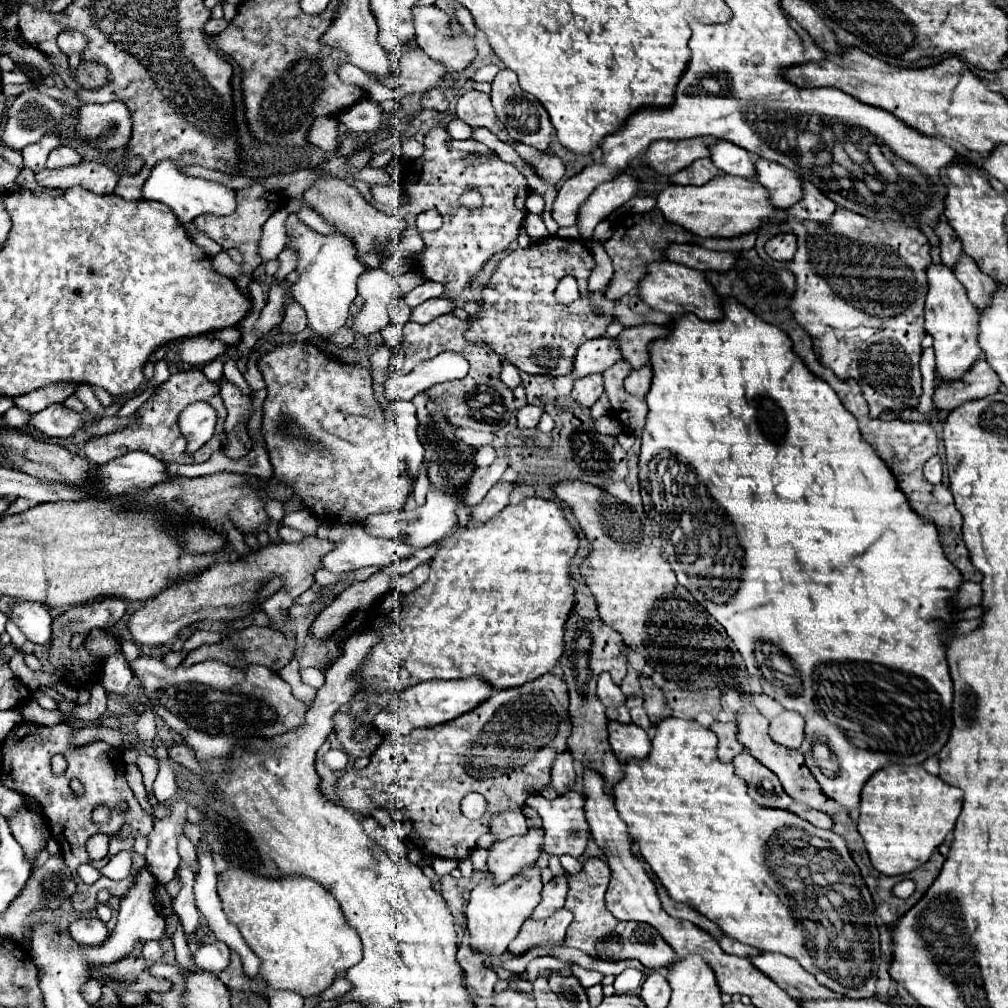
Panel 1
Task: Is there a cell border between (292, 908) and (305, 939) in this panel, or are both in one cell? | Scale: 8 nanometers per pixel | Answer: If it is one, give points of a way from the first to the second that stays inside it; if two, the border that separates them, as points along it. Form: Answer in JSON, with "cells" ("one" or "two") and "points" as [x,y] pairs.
{"cells":"one","points":[[301,922]]}

